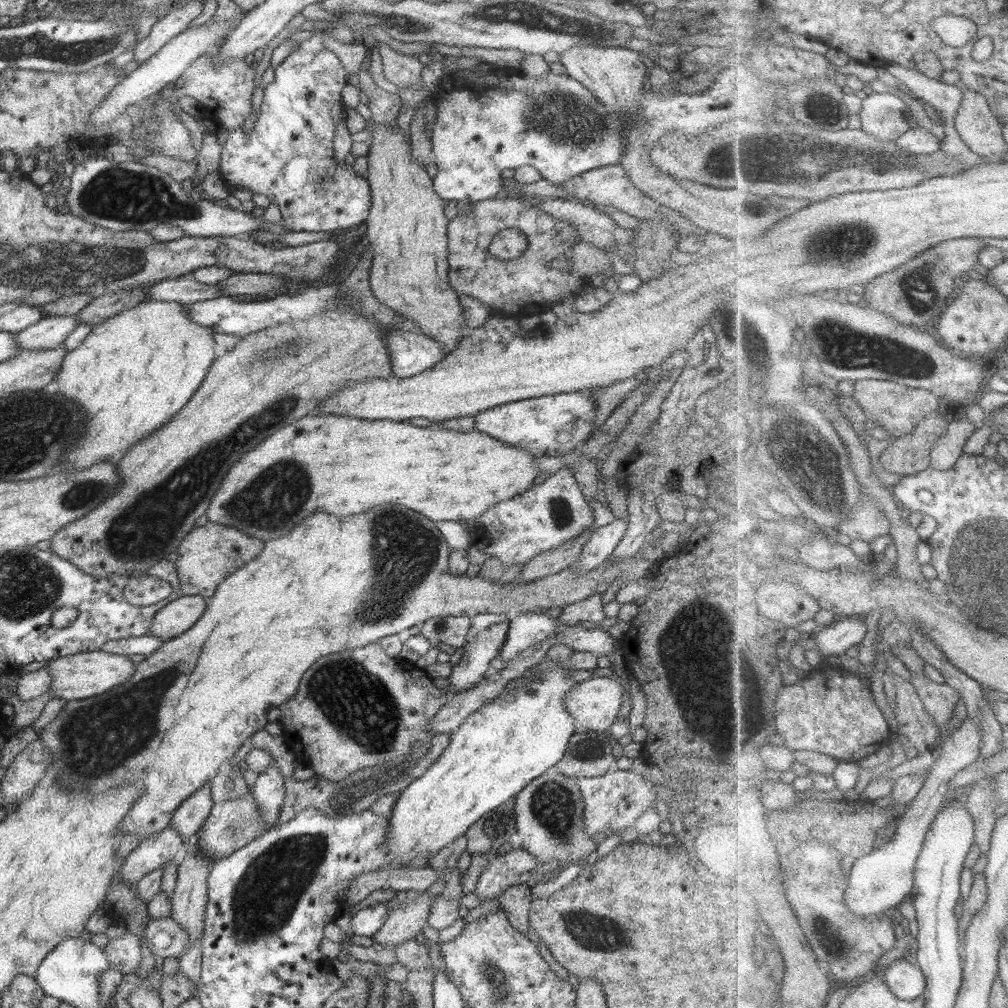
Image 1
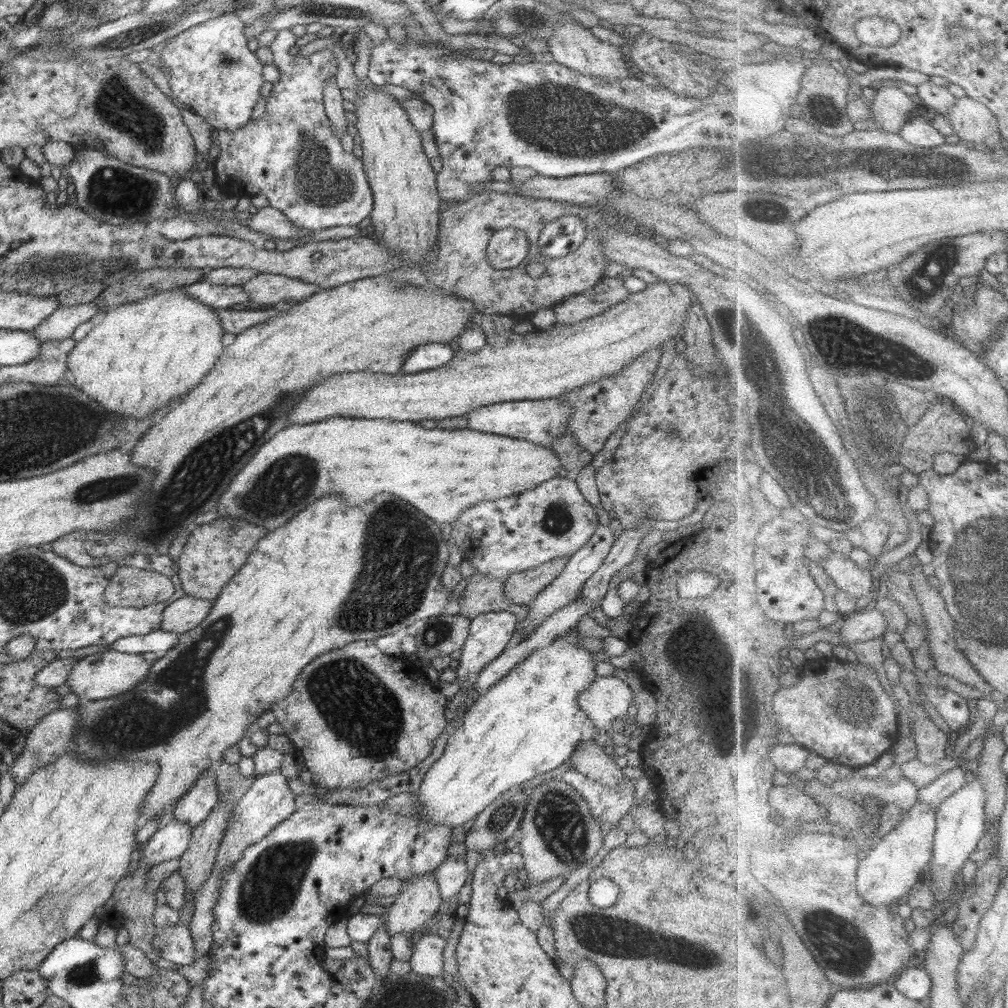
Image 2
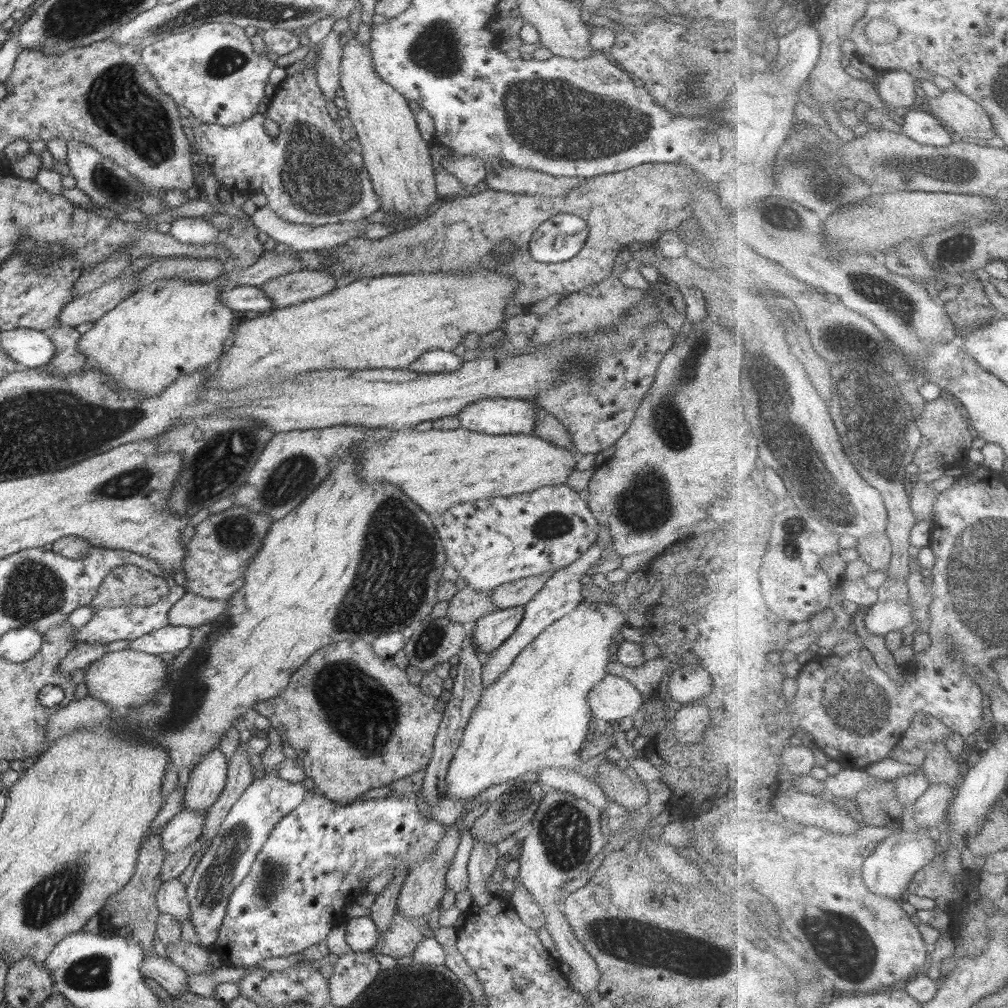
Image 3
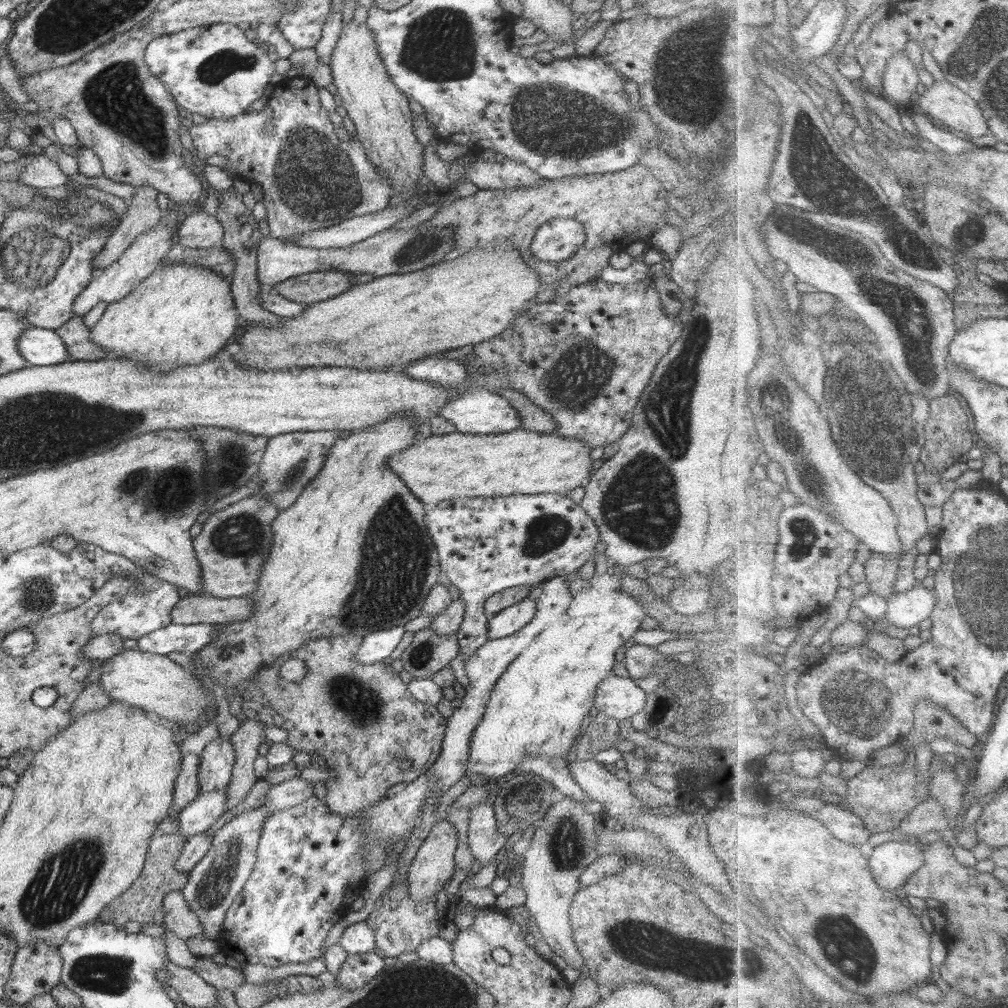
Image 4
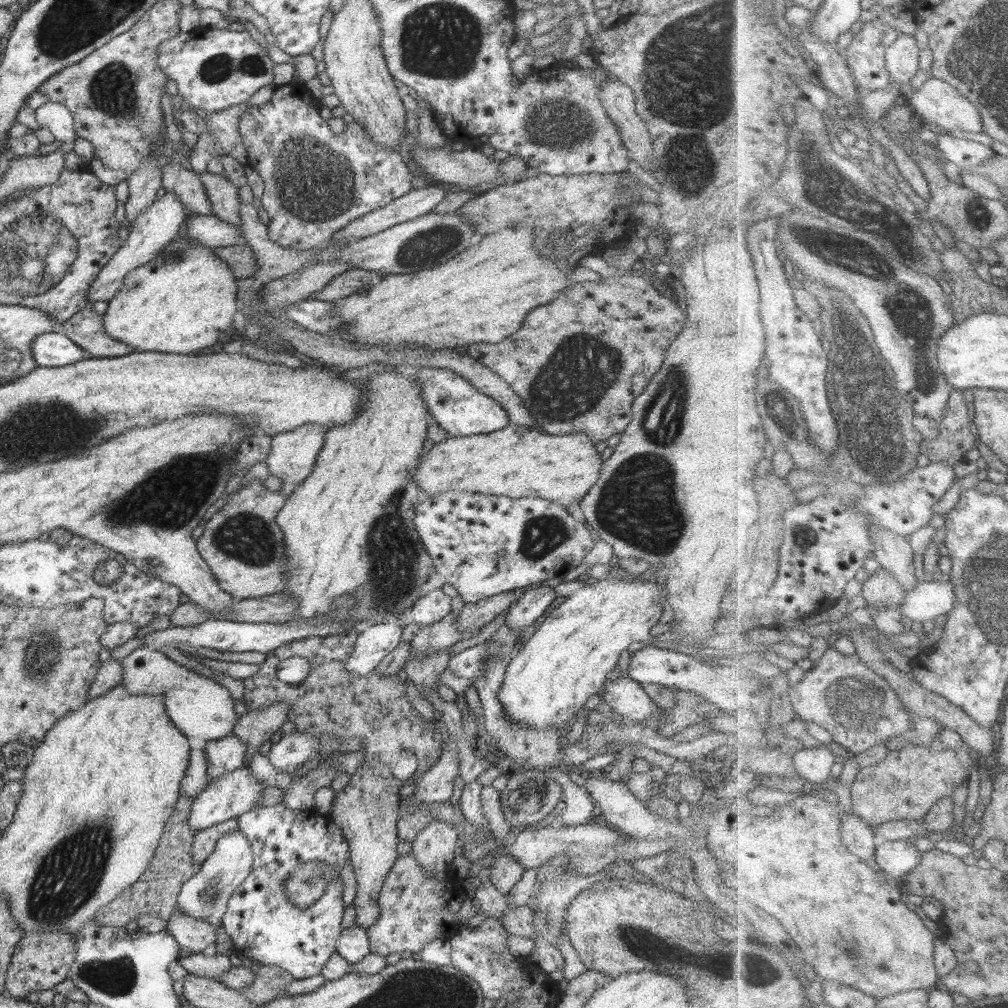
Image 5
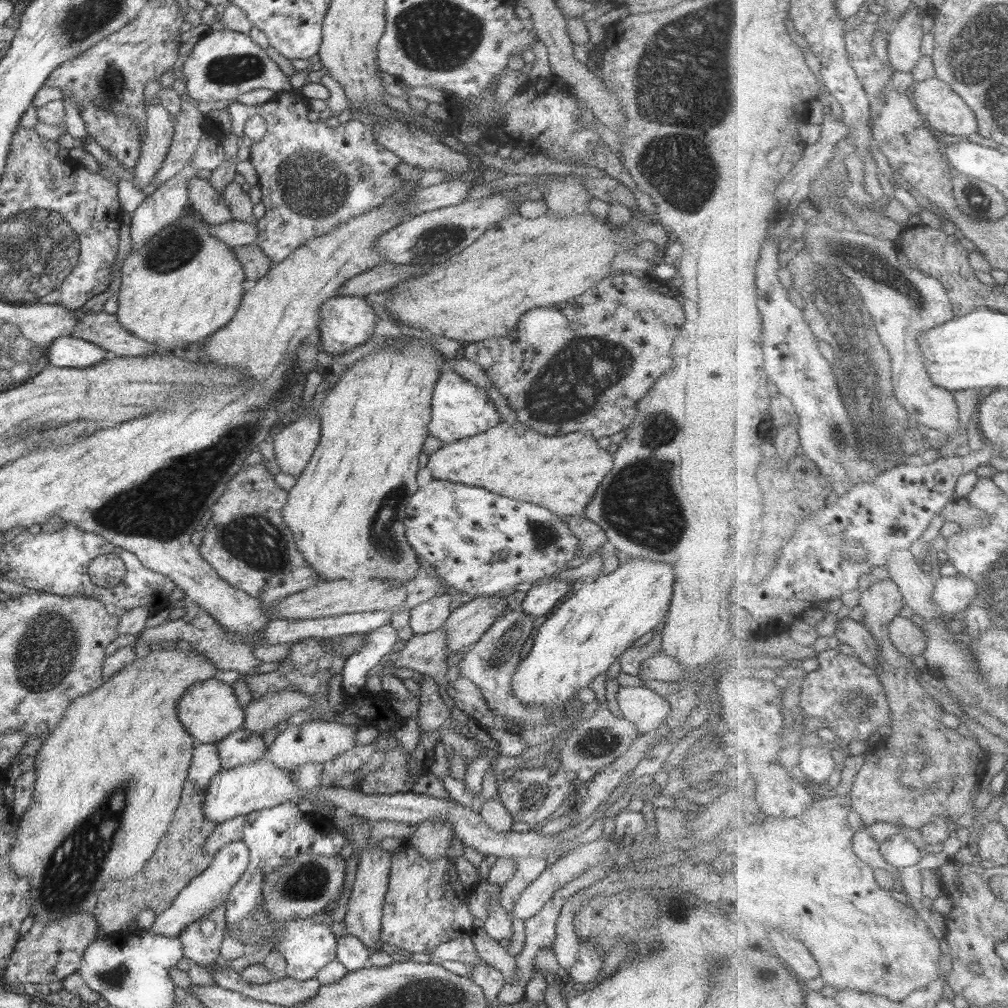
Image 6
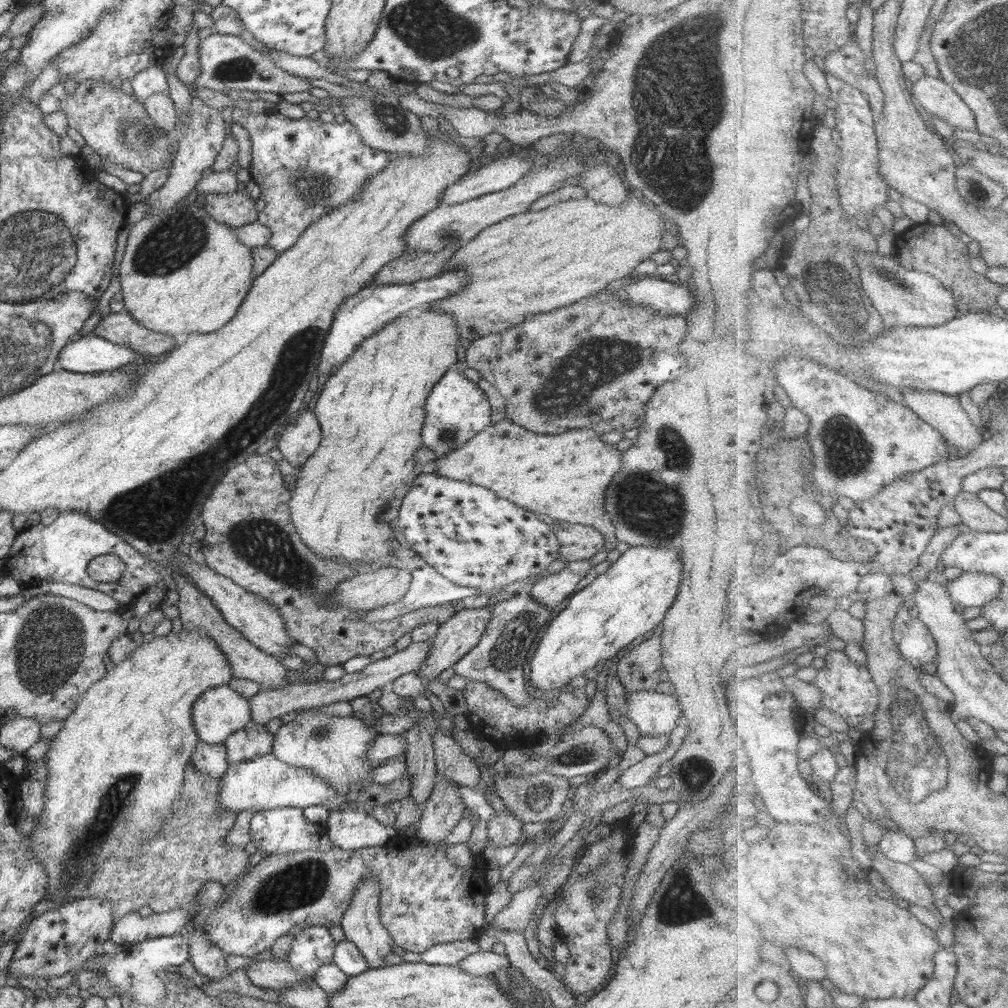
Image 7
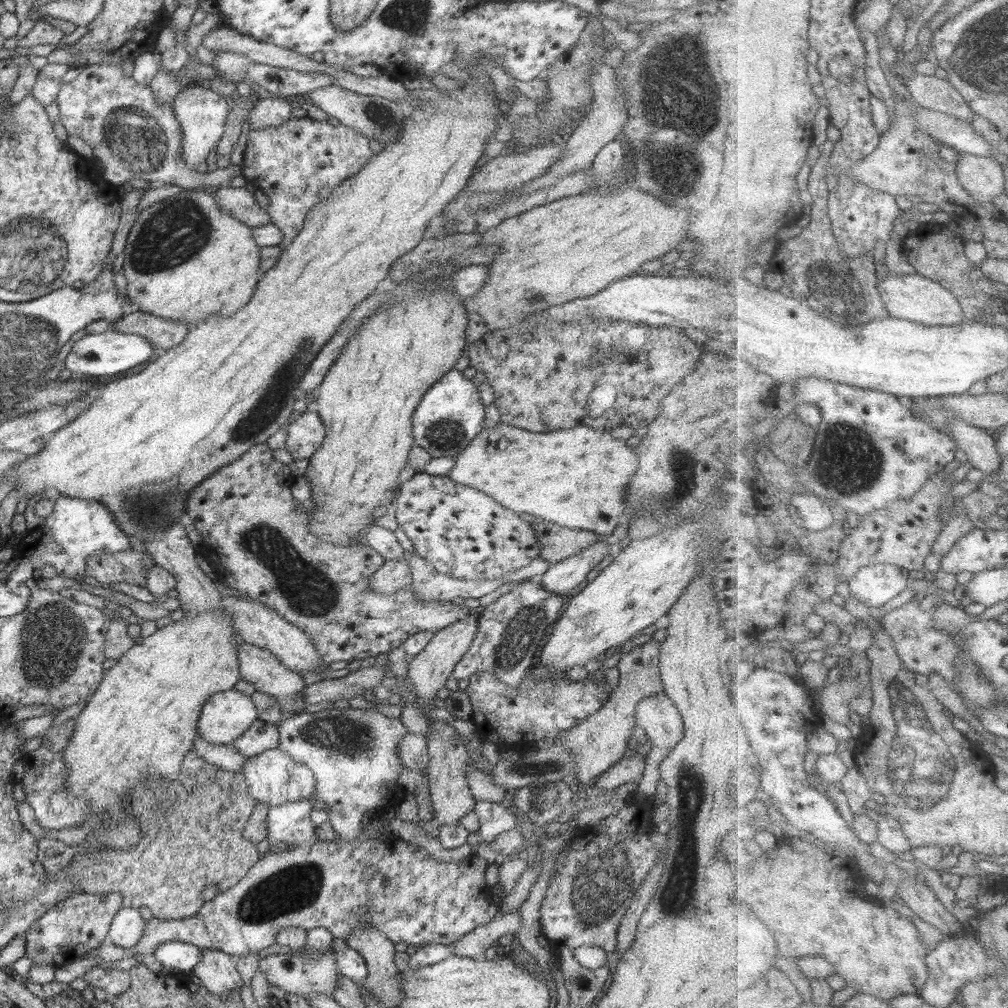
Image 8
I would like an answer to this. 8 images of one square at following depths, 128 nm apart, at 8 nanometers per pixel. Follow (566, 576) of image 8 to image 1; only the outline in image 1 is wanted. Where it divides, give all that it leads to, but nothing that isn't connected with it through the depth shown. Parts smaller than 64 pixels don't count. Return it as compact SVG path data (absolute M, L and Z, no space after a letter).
M478 613L470 617L471 625L466 635L466 644L462 647L464 654L461 659L456 663L448 680L450 682L450 689L446 691L448 697L456 695L456 693L462 693L462 691L474 687L476 683L480 682L484 675L490 668L490 662L500 656L500 650L506 642L506 634L508 634L508 628L510 628L511 620L508 620L506 614L494 614L494 613Z

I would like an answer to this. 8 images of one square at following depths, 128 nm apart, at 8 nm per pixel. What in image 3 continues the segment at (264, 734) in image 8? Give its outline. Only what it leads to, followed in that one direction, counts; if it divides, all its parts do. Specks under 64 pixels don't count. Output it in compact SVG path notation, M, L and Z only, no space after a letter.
M219 745L198 760L185 786L184 810L208 810L224 791L229 760Z

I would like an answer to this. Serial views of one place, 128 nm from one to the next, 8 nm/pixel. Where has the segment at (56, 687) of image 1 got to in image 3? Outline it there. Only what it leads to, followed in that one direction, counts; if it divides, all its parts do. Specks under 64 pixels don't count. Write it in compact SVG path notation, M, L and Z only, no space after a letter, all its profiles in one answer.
M134 649L106 652L102 658L94 660L84 668L84 682L88 695L114 706L142 706L156 698L166 686L168 663L159 655L146 654Z

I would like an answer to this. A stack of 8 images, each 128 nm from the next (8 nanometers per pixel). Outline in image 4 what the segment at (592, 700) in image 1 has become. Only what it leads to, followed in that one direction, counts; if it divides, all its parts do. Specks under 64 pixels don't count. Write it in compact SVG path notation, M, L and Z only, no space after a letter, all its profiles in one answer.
M611 672L598 684L593 707L600 713L621 721L632 718L646 704L647 694L633 678L618 677Z

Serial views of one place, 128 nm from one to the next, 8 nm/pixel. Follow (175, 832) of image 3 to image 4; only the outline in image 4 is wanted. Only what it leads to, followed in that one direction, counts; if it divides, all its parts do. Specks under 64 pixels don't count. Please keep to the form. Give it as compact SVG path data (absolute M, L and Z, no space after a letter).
M224 789L200 794L179 813L178 831L187 837L206 833L225 813L228 802Z

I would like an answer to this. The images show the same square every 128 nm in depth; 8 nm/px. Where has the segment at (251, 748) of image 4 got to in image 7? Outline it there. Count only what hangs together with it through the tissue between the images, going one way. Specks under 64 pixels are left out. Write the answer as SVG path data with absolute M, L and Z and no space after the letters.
M431 640L426 642L412 642L404 650L398 650L392 656L383 657L382 659L372 661L368 667L361 671L346 673L342 678L336 681L327 681L322 679L312 683L290 682L286 686L274 689L264 689L255 694L250 701L251 720L262 725L266 725L273 718L285 718L289 712L295 710L308 710L316 706L330 706L333 702L350 702L360 696L366 696L379 688L387 688L389 685L402 674L407 672L416 672L422 665L422 661L430 653Z

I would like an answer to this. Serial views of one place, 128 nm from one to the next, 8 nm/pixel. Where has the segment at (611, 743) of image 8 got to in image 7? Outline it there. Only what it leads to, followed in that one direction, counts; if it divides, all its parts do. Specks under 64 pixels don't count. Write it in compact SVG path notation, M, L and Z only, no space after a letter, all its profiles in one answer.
M654 634L644 644L627 651L621 659L615 659L615 665L626 696L634 690L654 691L666 678L666 670L662 665L660 635Z

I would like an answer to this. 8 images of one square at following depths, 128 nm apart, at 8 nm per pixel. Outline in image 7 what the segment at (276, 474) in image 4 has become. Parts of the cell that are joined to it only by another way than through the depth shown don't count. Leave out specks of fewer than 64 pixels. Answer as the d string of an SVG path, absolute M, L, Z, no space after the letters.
M299 412L276 438L277 448L293 466L302 466L321 444L322 432L314 412Z

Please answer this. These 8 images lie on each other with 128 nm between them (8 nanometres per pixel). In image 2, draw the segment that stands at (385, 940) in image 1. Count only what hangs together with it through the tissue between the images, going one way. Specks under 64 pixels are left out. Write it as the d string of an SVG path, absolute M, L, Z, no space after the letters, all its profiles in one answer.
M433 871L414 878L395 897L395 902L386 909L386 929L391 937L398 933L412 933L432 924L445 899L434 881Z

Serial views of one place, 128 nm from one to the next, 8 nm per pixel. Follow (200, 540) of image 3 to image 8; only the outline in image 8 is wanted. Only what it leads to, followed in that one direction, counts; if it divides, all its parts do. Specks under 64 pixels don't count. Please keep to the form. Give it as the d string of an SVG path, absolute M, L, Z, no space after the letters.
M268 444L252 446L250 451L234 462L218 468L214 473L202 479L186 495L186 520L194 521L202 535L202 541L218 552L222 560L236 562L238 566L230 568L224 562L224 568L215 569L218 581L229 588L236 588L249 598L262 602L279 612L290 624L302 629L316 646L318 655L326 664L345 660L364 660L369 656L377 658L379 654L389 653L417 632L436 633L458 619L464 618L471 610L464 604L452 601L424 601L414 595L412 585L402 587L390 595L380 595L370 587L371 577L384 563L385 558L373 548L352 541L350 545L336 546L308 531L310 513L307 507L294 498L291 486L296 477L290 467L274 458L274 451Z

